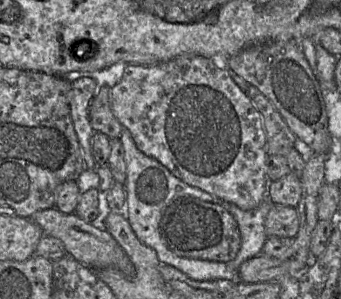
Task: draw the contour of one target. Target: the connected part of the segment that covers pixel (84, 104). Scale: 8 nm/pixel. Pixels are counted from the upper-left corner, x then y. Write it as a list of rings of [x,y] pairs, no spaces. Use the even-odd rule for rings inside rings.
[[[90,77],[71,79],[71,119],[82,150],[84,168],[89,170],[95,170],[97,167],[91,151],[91,136],[94,131],[89,118],[90,104],[97,89],[98,84]]]

